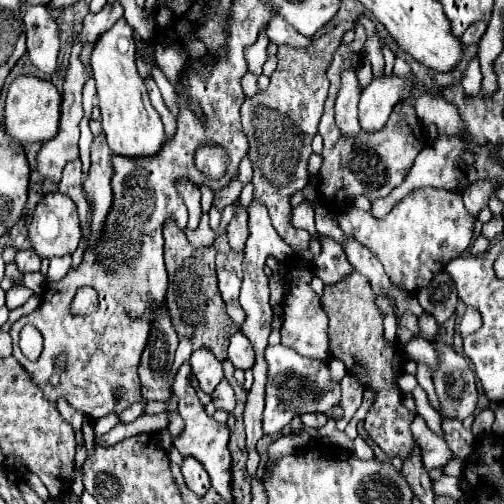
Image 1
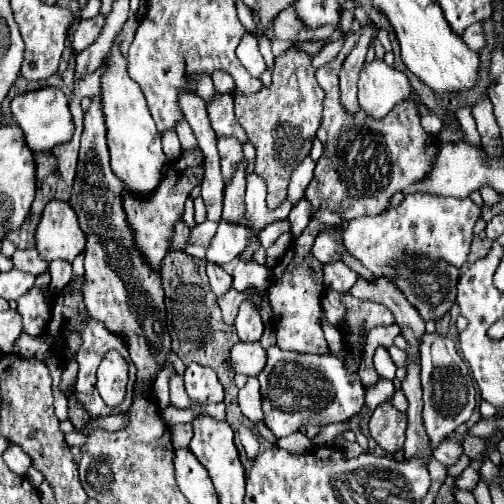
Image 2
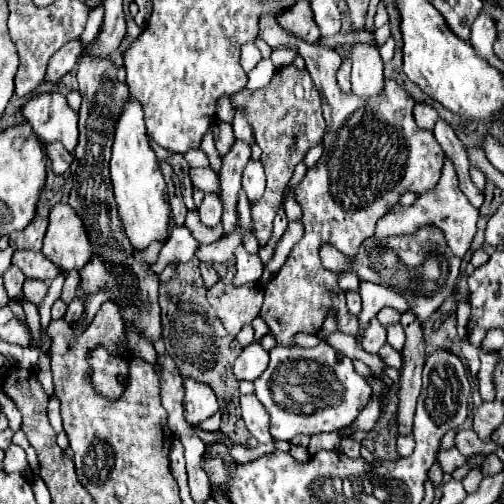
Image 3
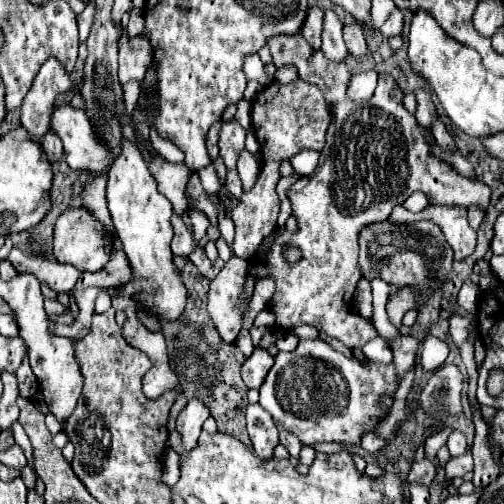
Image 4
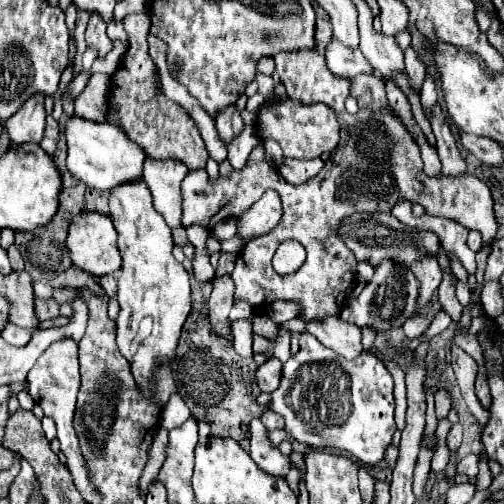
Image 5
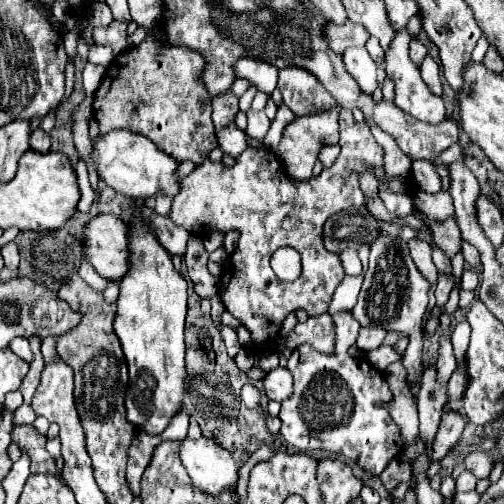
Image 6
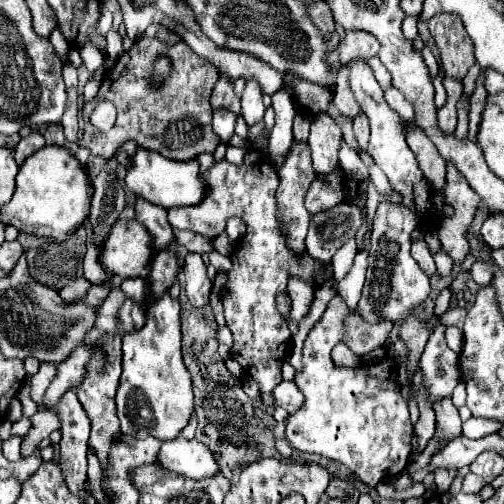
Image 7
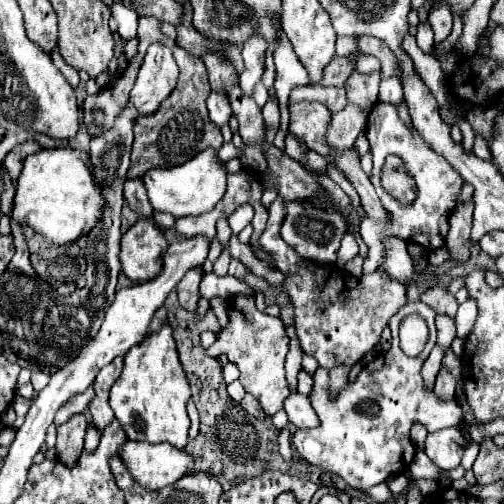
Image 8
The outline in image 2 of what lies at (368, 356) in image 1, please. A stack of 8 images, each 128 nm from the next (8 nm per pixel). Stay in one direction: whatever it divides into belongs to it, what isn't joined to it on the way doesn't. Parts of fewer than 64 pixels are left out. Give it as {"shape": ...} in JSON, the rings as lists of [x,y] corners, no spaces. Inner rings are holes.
{"shape":[[[342,292],[340,300],[346,308],[346,314],[340,322],[344,346],[352,350],[364,350],[366,346],[366,334],[376,328],[376,326],[386,326],[394,322],[394,316],[390,314],[388,308],[382,304],[370,302],[370,300],[356,300],[350,292]],[[366,330],[366,334],[362,334]],[[384,402],[374,410],[368,426],[370,426],[370,436],[384,452],[396,454],[398,450],[402,450],[408,416],[396,410],[390,402]]]}

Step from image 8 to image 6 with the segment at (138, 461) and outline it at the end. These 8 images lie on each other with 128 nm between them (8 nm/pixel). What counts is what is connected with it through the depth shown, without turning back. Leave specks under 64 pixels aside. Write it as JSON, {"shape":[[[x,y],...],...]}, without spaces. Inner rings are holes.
{"shape":[[[186,438],[180,446],[180,460],[184,460],[184,466],[192,478],[192,482],[206,494],[212,496],[220,496],[224,490],[234,490],[240,478],[240,466],[236,464],[234,456],[230,450],[226,450],[224,446],[220,446],[216,440],[212,438],[198,438],[198,440],[190,440]]]}

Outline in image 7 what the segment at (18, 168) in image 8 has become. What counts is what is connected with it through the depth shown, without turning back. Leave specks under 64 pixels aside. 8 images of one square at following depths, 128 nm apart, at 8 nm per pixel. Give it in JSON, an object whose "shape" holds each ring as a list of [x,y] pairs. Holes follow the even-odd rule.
{"shape":[[[32,132],[32,134],[24,136],[16,146],[16,162],[22,164],[24,158],[28,158],[30,154],[34,154],[36,150],[40,150],[44,146],[46,146],[46,142],[44,142],[44,136],[40,132]]]}

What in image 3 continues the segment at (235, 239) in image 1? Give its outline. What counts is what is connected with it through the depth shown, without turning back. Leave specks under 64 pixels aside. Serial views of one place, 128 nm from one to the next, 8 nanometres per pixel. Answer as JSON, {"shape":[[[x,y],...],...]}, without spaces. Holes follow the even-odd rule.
{"shape":[[[236,140],[232,150],[222,158],[220,168],[220,188],[222,188],[222,226],[224,232],[232,232],[236,224],[236,206],[238,206],[238,192],[242,190],[242,172],[250,160],[250,146]]]}

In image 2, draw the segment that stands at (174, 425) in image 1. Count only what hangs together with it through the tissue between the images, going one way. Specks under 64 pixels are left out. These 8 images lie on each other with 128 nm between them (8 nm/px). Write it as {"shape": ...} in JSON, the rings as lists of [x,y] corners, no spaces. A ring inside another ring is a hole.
{"shape":[[[176,424],[170,428],[172,444],[174,448],[188,448],[188,442],[192,440],[192,426],[190,424]]]}

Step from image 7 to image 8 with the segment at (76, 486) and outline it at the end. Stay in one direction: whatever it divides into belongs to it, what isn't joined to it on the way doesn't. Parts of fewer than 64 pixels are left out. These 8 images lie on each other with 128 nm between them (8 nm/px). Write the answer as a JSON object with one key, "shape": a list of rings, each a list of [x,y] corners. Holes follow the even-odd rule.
{"shape":[[[84,412],[74,414],[66,424],[58,428],[58,442],[56,442],[56,454],[58,460],[72,468],[76,466],[76,460],[82,454],[82,444],[84,444],[84,434],[88,428],[88,418]]]}

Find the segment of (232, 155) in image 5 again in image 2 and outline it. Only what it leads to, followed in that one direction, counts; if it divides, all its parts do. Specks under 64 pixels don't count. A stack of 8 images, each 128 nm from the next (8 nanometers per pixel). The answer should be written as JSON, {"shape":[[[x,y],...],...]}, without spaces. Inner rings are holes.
{"shape":[[[250,174],[246,180],[248,180],[248,186],[246,186],[248,246],[240,254],[240,260],[242,262],[252,262],[254,260],[254,252],[260,248],[260,240],[258,240],[260,230],[264,230],[274,220],[286,218],[290,214],[290,210],[292,210],[292,202],[286,200],[276,210],[270,210],[266,206],[266,184],[260,178],[256,178],[254,174]]]}

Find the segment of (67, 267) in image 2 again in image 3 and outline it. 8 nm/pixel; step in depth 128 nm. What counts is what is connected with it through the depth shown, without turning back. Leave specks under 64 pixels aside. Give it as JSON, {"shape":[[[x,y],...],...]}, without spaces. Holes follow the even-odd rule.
{"shape":[[[60,274],[58,278],[54,278],[54,280],[50,282],[50,290],[48,290],[48,296],[44,298],[44,302],[48,302],[48,304],[54,304],[54,302],[60,298],[62,284],[64,284],[64,274]]]}

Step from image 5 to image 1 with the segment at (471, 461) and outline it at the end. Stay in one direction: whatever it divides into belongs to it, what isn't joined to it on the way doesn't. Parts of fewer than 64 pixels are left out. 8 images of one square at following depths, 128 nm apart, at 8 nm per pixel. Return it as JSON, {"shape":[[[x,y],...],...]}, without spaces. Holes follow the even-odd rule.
{"shape":[[[414,414],[410,430],[416,440],[416,446],[420,448],[420,456],[422,456],[422,464],[426,472],[434,468],[442,468],[454,456],[448,444],[444,442],[444,438],[432,432],[420,414]]]}

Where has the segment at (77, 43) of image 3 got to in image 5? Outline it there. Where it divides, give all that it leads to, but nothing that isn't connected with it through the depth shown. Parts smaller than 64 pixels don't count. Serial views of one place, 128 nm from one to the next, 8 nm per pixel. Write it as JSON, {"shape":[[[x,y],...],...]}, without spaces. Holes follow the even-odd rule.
{"shape":[[[44,94],[30,96],[24,106],[4,124],[10,134],[12,144],[22,142],[40,142],[46,128],[46,110],[44,110]]]}

